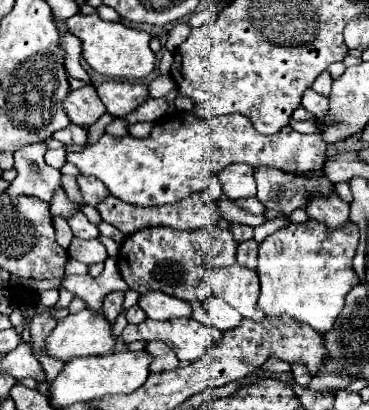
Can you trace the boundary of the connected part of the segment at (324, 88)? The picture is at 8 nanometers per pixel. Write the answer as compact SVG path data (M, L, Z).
M322 72L322 74L316 78L316 82L312 84L312 88L314 88L318 94L328 96L328 94L330 94L330 84L332 84L330 74L328 74L328 72Z

